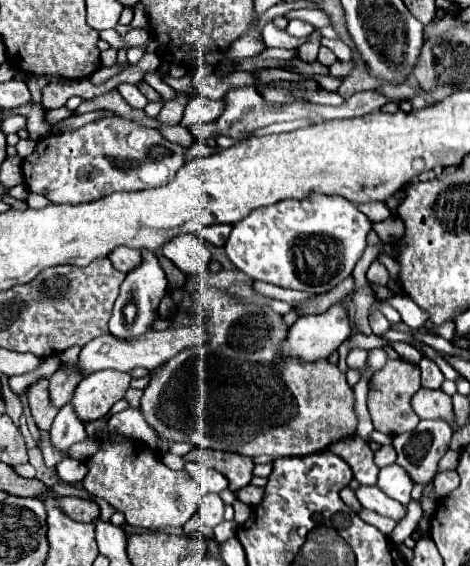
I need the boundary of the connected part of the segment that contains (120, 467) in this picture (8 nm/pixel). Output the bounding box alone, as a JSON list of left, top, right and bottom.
[83,442,199,530]

